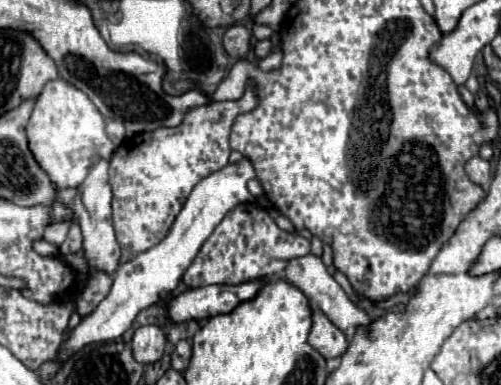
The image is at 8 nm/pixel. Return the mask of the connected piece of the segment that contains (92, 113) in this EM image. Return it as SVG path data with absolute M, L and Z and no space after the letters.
M61 77L49 81L37 97L27 125L27 137L37 163L59 189L79 187L91 165L97 159L111 159L115 151L113 141L105 133L105 117L81 89L75 89L75 85Z

